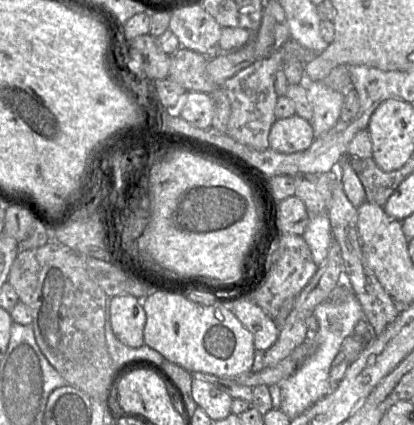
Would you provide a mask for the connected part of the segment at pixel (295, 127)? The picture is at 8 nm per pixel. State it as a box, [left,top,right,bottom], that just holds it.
[268,114,315,154]

